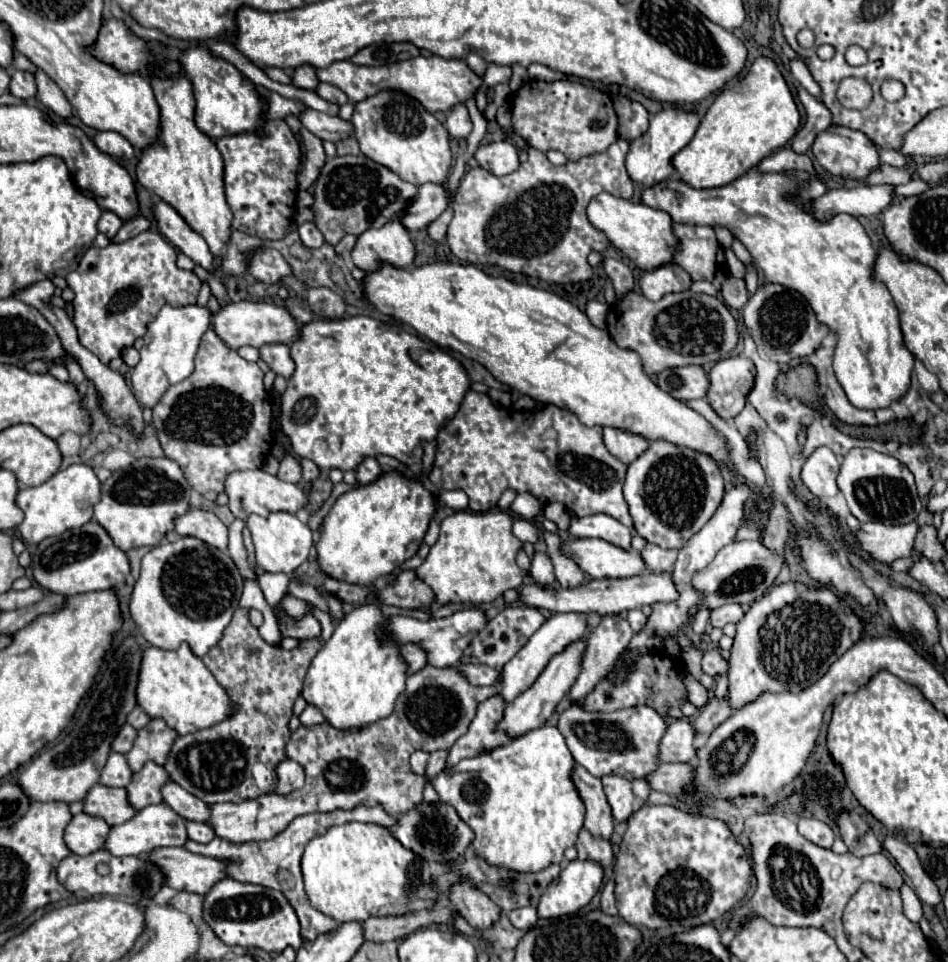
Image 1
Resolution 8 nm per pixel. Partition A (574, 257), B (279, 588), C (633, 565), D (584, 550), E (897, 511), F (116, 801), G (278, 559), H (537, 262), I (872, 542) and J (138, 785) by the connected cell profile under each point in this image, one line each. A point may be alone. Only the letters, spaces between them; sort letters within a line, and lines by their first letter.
A H
B
C D
E
F
G
I
J

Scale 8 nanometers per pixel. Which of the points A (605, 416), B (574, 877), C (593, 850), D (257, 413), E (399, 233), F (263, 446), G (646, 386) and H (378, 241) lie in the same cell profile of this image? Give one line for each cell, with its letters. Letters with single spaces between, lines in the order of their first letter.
A G
B
C
D F
E H

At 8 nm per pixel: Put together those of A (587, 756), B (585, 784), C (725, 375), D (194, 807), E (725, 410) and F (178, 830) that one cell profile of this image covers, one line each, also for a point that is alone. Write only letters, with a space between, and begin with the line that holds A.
A
B
C E
D
F

